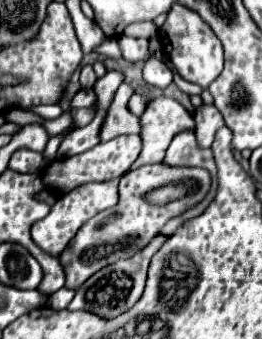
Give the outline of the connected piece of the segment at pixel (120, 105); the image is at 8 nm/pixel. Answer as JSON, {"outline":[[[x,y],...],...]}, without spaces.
{"outline":[[[122,83],[116,91],[116,97],[110,105],[110,113],[106,115],[106,121],[102,125],[100,139],[110,141],[116,135],[139,134],[141,130],[140,118],[130,113],[128,109],[128,99],[132,97],[132,87]]]}

